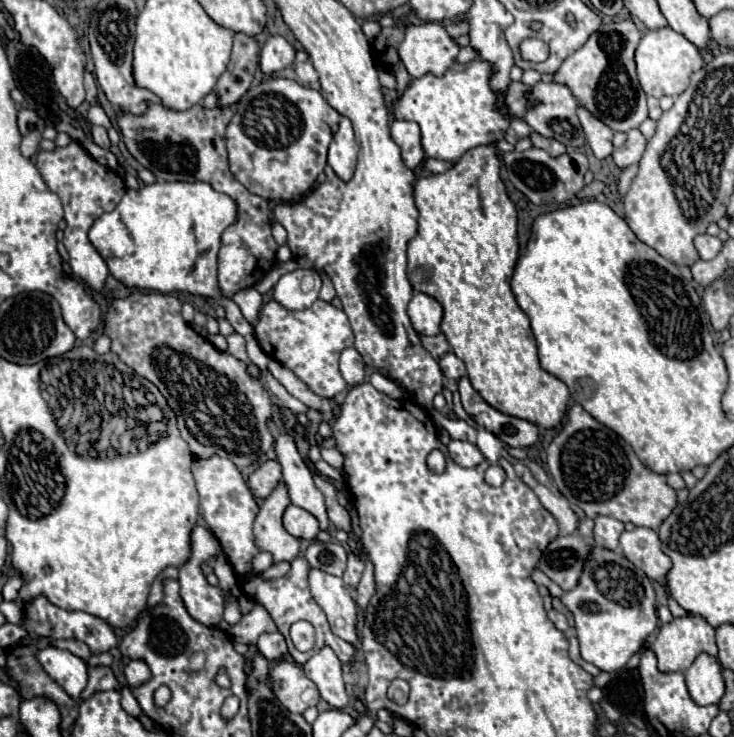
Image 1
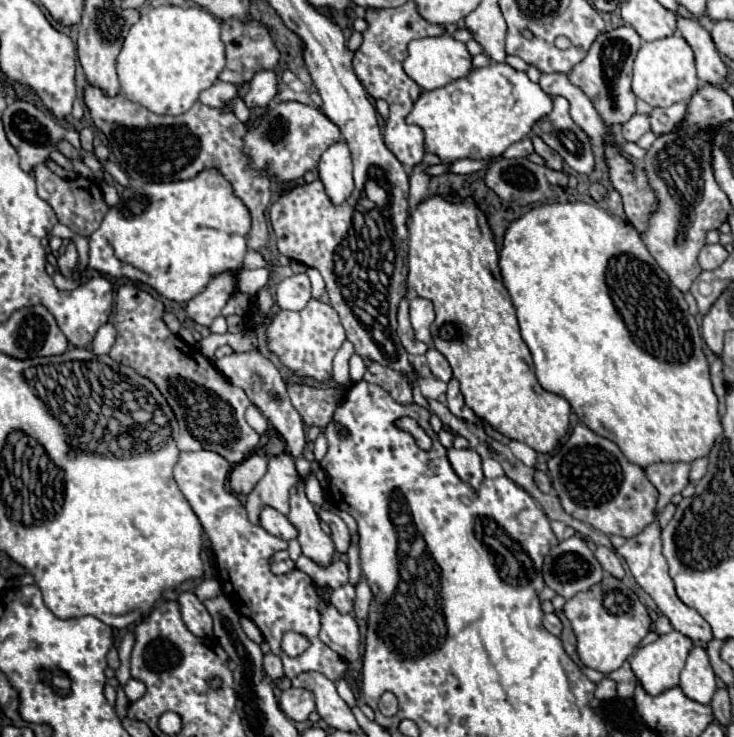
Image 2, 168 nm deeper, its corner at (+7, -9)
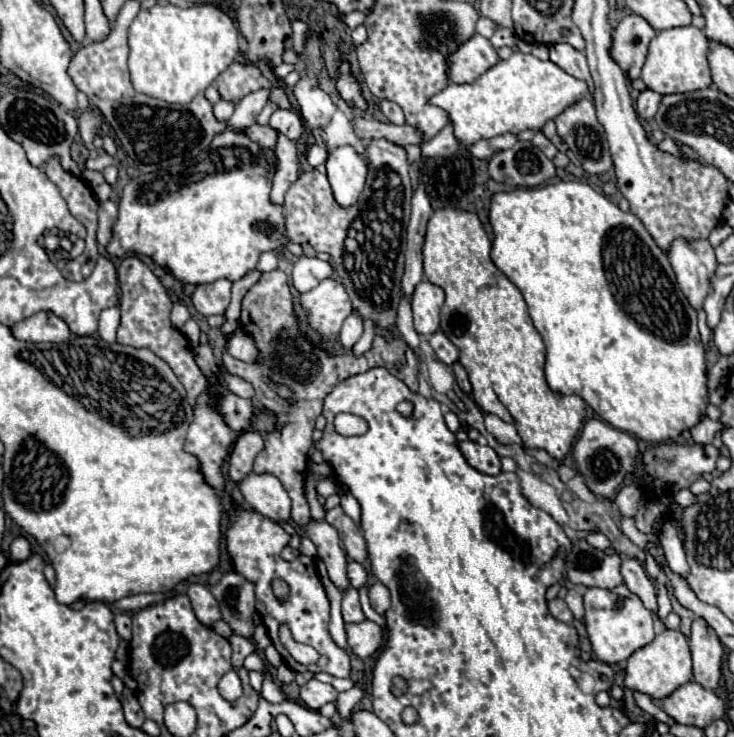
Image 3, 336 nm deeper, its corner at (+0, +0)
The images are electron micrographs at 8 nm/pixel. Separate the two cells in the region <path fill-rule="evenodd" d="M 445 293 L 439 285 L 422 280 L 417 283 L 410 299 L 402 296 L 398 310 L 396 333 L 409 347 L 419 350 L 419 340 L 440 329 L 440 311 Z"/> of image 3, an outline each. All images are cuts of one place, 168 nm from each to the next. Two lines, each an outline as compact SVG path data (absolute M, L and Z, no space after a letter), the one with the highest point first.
M422 280L417 283L409 299L414 329L421 338L430 337L440 329L440 311L445 293L439 285Z
M402 296L397 310L396 333L402 336L409 347L419 350L419 340L422 341L422 338L414 329L412 306L406 296Z

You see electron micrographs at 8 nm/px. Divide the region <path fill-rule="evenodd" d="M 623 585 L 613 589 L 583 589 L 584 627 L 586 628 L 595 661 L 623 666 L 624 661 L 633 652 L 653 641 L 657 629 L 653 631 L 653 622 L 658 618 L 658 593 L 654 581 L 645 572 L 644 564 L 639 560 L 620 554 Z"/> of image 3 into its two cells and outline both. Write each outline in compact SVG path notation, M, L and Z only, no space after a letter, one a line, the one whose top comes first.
M620 554L620 557L622 560L621 574L623 574L625 586L629 588L631 593L639 597L639 600L643 602L643 605L651 611L651 614L657 620L658 593L654 581L648 577L644 564L641 564L639 560L625 554Z
M618 585L613 589L586 588L582 594L584 602L584 627L586 628L595 661L623 666L633 652L653 641L657 629L653 631L654 615L651 614L639 597L629 588Z

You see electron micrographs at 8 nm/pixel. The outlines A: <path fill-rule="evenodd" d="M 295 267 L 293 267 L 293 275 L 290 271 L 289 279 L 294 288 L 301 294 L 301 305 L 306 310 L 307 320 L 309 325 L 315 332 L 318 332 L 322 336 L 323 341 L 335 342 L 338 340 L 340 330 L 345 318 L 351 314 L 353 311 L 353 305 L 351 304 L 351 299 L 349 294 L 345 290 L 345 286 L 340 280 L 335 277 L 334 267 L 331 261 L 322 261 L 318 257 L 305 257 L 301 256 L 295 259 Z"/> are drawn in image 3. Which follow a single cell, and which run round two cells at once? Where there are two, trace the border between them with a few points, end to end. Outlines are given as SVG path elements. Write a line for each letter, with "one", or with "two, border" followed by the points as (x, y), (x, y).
A: two, border (334, 277), (324, 278), (313, 288), (301, 294)

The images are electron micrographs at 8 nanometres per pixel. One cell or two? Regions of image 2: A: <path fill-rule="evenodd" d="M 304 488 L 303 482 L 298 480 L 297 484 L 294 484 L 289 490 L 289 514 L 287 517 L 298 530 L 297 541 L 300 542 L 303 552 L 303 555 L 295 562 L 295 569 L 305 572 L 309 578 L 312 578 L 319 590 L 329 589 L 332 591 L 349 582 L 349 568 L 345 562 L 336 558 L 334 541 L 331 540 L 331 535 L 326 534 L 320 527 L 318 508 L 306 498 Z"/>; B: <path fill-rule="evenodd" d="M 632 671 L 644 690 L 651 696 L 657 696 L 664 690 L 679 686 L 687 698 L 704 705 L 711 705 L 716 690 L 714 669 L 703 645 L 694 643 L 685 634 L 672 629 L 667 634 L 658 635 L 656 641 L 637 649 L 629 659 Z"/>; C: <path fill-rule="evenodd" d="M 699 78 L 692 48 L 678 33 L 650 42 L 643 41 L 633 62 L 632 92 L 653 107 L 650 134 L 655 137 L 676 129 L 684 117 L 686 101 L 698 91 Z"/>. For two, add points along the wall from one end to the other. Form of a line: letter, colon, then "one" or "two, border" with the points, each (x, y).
A: two, border (303, 555), (311, 557), (322, 565), (326, 565), (335, 558)
B: two, border (697, 645), (687, 655), (679, 675), (679, 685)
C: two, border (685, 103), (676, 102), (666, 106), (653, 107)

